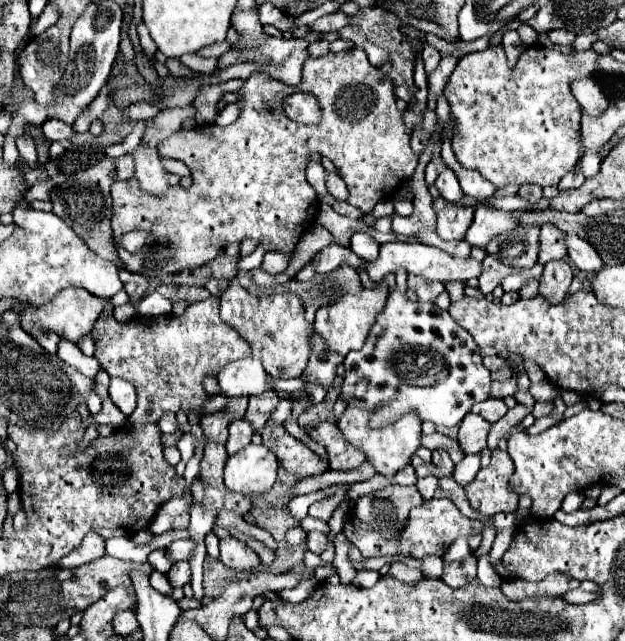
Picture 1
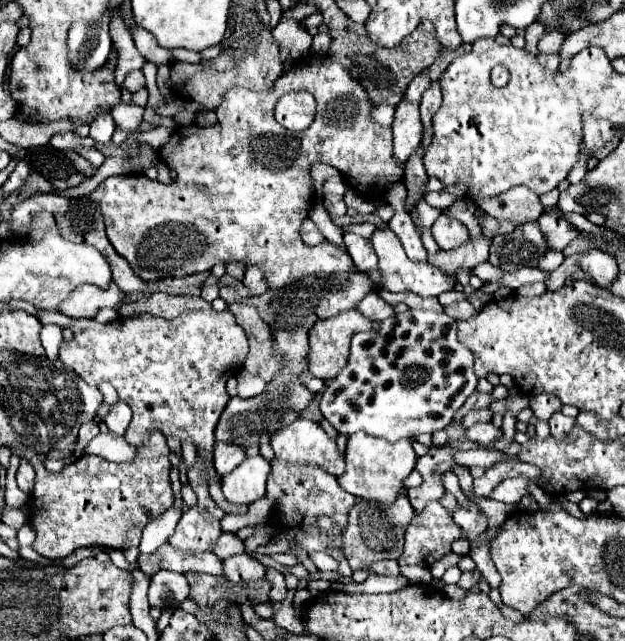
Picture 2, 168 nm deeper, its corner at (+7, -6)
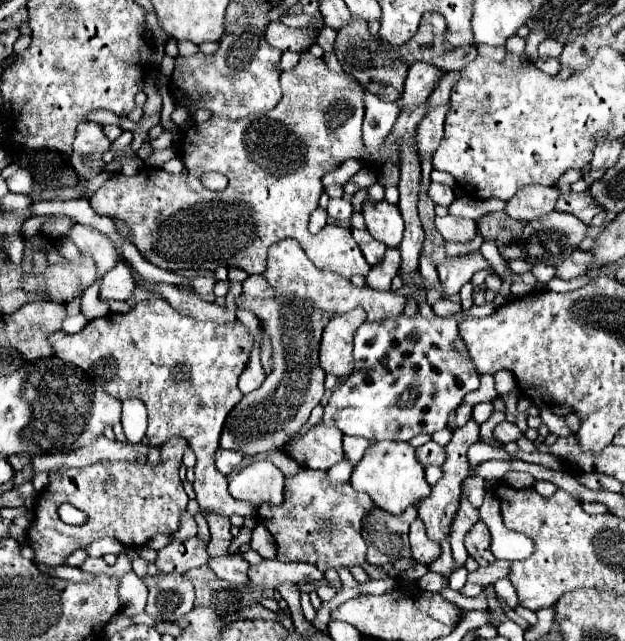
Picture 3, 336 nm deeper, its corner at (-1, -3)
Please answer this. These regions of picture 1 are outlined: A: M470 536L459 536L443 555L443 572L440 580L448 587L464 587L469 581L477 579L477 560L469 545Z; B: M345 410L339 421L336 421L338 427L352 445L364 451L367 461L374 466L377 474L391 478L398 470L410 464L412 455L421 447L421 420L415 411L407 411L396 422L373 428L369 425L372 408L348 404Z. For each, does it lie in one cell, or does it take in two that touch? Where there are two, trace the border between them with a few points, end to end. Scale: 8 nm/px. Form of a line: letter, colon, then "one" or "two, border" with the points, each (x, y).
A: two, border (472, 553), (470, 552), (460, 561), (445, 562)
B: one

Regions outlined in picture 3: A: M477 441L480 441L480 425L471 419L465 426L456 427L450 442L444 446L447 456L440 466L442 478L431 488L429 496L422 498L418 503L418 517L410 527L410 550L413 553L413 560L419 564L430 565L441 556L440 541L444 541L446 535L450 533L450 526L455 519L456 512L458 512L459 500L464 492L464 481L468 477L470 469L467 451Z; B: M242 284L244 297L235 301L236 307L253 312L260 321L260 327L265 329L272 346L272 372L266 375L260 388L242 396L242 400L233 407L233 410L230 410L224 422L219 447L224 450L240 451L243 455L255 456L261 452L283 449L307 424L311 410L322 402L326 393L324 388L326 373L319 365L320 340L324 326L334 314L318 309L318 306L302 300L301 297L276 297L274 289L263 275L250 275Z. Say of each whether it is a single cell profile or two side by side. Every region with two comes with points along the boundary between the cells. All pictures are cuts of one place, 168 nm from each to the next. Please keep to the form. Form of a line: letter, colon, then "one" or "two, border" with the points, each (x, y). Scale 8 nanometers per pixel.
A: two, border (417, 517), (424, 524), (426, 534), (431, 539), (439, 541)
B: two, border (274, 296), (259, 297), (244, 297)

